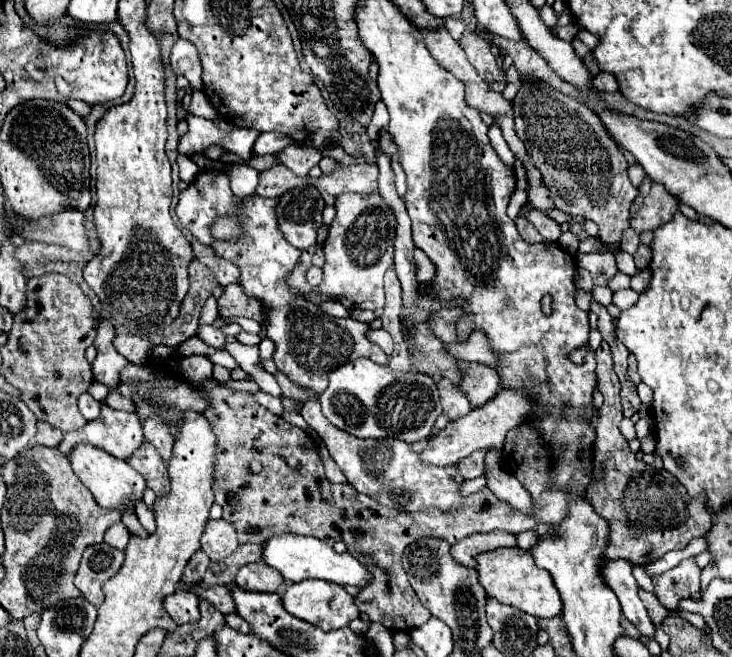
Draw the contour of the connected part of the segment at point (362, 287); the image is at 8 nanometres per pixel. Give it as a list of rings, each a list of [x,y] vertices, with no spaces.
[[[341,194],[335,200],[335,218],[329,226],[329,236],[323,246],[325,266],[323,282],[317,286],[317,294],[303,294],[297,288],[291,288],[295,296],[309,298],[315,304],[325,300],[341,302],[351,310],[381,310],[385,304],[383,294],[383,276],[393,264],[393,238],[395,238],[395,216],[383,198],[373,194]]]

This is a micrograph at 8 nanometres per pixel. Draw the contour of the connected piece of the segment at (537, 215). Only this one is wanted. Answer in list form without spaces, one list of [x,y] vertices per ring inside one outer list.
[[[531,210],[527,212],[529,222],[545,236],[547,242],[557,242],[561,236],[561,226],[557,222],[553,222],[551,218],[547,218],[547,214],[543,214],[541,210]]]

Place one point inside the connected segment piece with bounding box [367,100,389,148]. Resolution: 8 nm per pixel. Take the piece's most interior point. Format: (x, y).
(380, 120)

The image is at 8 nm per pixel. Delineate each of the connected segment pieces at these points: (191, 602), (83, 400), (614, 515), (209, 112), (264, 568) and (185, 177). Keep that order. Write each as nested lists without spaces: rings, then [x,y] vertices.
[[[177,590],[169,598],[165,598],[165,610],[179,626],[187,622],[195,622],[199,620],[199,596],[193,592]]]
[[[85,392],[79,396],[79,410],[87,420],[95,420],[99,416],[99,408],[101,408],[101,404],[91,394]]]
[[[603,340],[595,350],[597,356],[597,388],[605,396],[605,402],[599,410],[597,420],[597,440],[595,440],[595,474],[597,482],[593,482],[591,490],[587,490],[587,498],[593,508],[611,524],[609,546],[605,556],[609,560],[627,560],[631,564],[645,566],[655,562],[669,550],[685,548],[691,538],[705,536],[713,524],[713,514],[707,508],[707,494],[689,496],[683,484],[675,476],[671,476],[665,468],[657,470],[631,452],[627,440],[621,436],[617,424],[623,418],[623,406],[619,398],[619,378],[613,372],[611,348]]]
[[[193,92],[191,104],[189,104],[189,114],[191,116],[201,116],[207,120],[215,120],[215,108],[211,106],[211,102],[207,100],[207,96],[203,92]]]
[[[255,562],[255,564],[243,566],[237,572],[235,584],[239,584],[241,588],[247,588],[247,590],[253,590],[253,592],[279,592],[279,588],[285,584],[285,580],[269,564]]]
[[[178,153],[177,164],[179,166],[179,176],[182,181],[192,182],[200,172],[199,167],[189,157]]]

